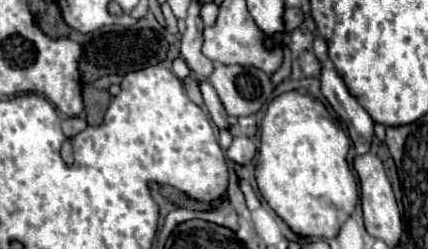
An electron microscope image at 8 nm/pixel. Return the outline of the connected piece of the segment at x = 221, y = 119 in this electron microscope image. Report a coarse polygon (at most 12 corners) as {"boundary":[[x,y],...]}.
{"boundary":[[208,82],[200,84],[206,108],[220,130],[230,130],[228,114]]}

